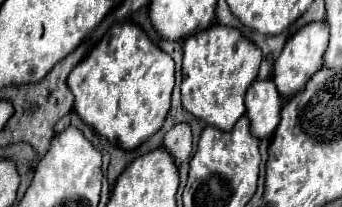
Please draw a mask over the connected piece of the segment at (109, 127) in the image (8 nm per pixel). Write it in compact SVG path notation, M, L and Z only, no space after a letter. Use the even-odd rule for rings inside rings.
M118 22L104 34L98 46L70 72L68 86L74 94L74 110L88 126L96 128L110 142L118 144L118 148L134 150L152 134L156 134L164 124L174 88L174 60L156 44L152 44L148 34L140 26L132 22Z

